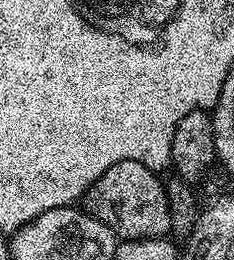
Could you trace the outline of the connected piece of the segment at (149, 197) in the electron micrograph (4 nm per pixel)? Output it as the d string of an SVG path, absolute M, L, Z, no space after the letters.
M121 160L117 164L113 164L113 168L104 172L83 194L81 206L89 216L101 220L101 224L105 224L105 228L112 230L116 239L119 240L162 238L170 235L171 232L169 200L167 199L167 188L164 179L156 171L145 168L145 164L137 164L137 160Z

